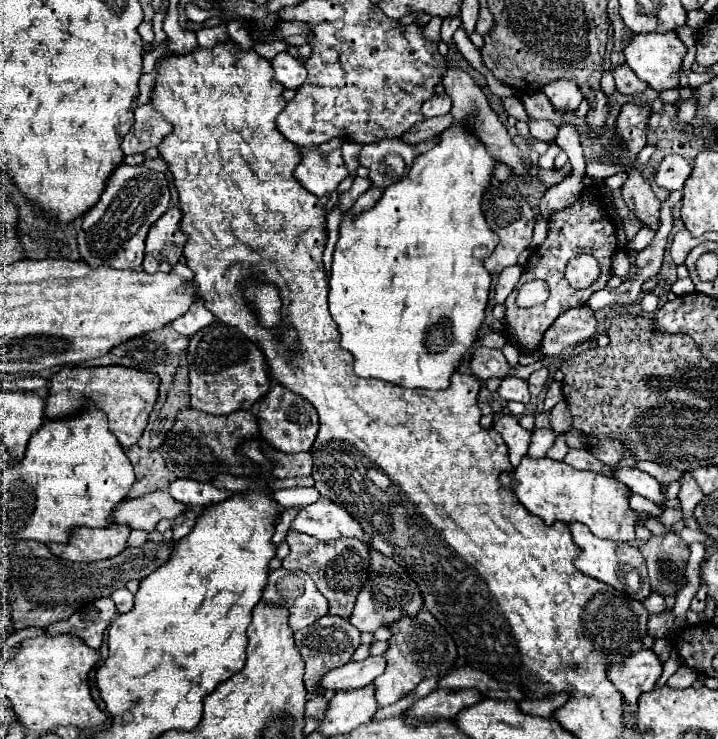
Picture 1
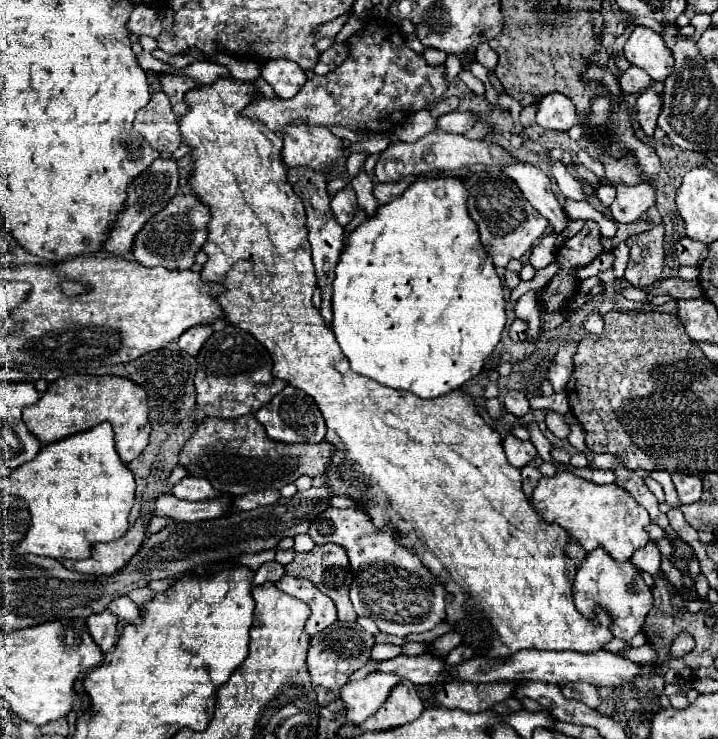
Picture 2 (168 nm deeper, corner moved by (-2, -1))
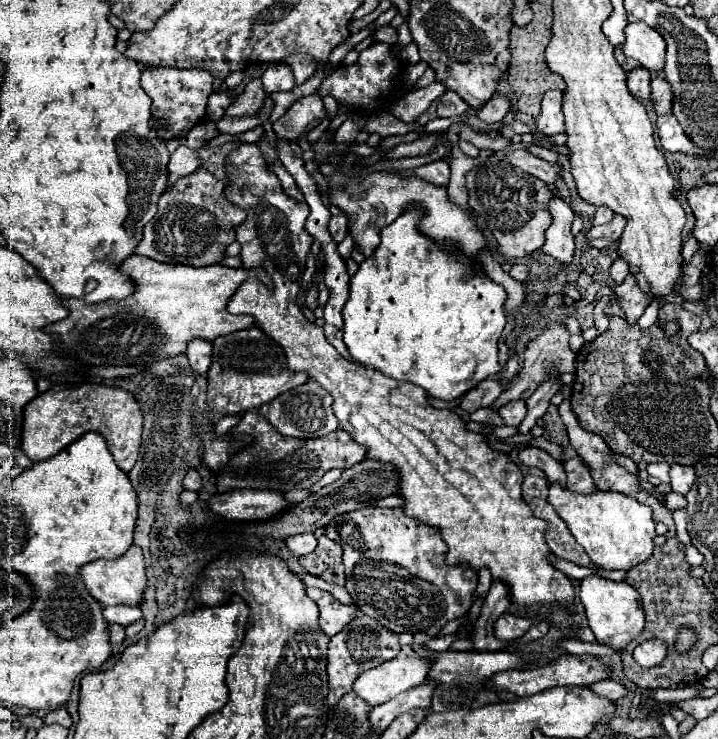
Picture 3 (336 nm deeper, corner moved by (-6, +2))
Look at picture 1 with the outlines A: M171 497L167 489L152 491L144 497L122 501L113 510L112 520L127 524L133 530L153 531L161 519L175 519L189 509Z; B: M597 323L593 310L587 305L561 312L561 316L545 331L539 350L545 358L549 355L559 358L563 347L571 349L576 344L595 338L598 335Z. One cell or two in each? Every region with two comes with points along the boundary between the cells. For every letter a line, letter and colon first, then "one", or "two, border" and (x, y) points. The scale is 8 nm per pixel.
A: one
B: one

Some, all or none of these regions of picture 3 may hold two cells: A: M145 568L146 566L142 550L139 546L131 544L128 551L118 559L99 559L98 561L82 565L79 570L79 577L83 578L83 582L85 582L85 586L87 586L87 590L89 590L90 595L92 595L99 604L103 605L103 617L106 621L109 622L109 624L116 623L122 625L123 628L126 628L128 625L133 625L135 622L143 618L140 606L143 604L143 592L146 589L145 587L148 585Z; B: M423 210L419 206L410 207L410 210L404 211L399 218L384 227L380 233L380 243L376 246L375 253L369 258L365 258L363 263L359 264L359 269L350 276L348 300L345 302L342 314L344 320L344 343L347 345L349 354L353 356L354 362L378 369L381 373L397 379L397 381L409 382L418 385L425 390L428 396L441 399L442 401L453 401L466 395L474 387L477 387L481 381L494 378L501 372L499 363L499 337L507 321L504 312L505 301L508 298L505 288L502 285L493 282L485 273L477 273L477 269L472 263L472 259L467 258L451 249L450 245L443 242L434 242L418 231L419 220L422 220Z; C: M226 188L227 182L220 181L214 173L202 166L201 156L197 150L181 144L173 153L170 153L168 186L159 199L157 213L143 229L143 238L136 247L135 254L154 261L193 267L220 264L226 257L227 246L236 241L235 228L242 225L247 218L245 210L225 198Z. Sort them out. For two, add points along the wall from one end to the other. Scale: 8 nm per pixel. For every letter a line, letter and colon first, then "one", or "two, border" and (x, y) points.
A: two, border (103, 605), (126, 603), (139, 606)
B: one
C: two, border (201, 166), (179, 177), (167, 187)

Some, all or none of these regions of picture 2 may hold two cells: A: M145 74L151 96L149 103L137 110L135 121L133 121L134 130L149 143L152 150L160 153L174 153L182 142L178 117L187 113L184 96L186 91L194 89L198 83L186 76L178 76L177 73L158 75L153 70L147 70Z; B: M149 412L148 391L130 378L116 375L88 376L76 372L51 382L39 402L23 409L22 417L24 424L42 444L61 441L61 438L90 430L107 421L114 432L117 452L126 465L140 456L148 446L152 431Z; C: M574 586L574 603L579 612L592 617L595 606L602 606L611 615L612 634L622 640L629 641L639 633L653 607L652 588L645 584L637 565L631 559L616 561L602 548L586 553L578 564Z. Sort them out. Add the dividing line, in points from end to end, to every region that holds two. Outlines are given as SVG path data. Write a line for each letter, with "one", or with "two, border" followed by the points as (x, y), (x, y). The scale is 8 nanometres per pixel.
A: two, border (159, 75), (160, 87), (168, 98), (172, 112), (177, 117)
B: one
C: one

